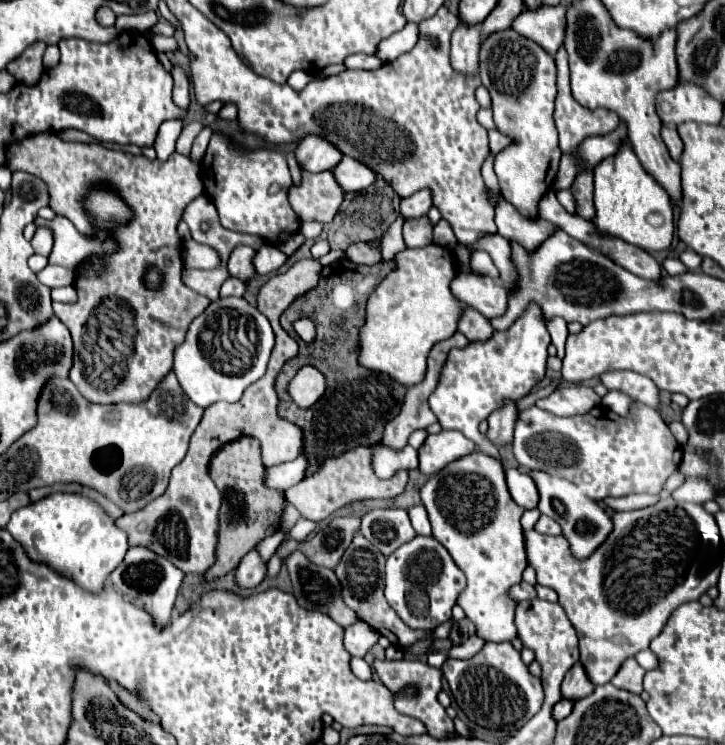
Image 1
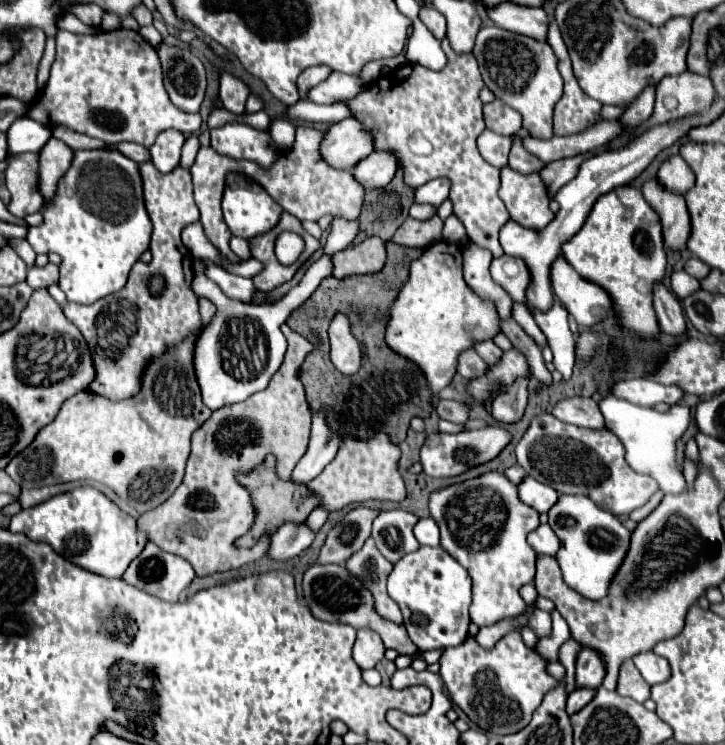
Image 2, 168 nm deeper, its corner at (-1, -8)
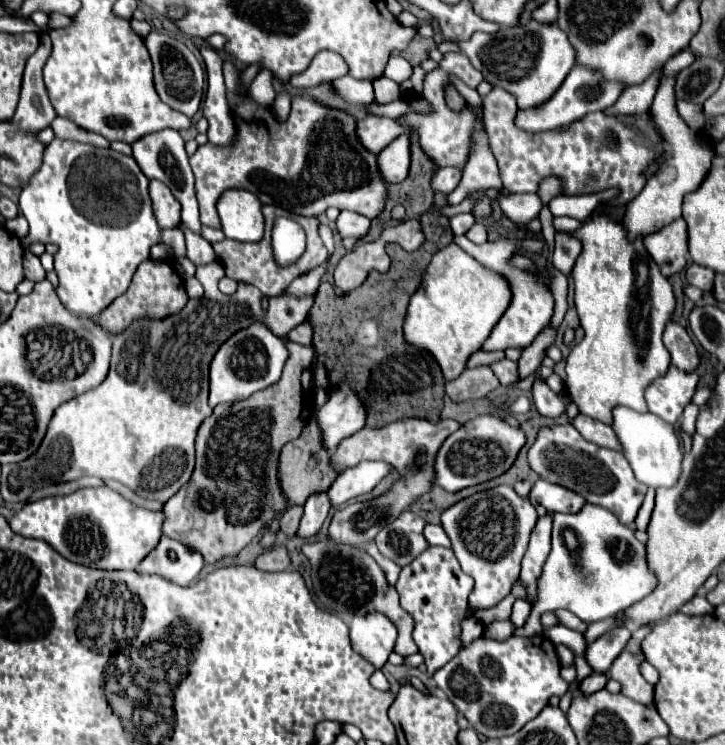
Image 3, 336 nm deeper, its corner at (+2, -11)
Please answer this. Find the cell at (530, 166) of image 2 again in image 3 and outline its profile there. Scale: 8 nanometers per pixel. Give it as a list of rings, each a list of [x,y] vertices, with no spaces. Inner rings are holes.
[[[503,87],[491,89],[483,99],[483,111],[491,151],[499,163],[503,187],[509,193],[537,193],[543,179],[557,177],[563,183],[563,195],[589,195],[617,187],[619,195],[607,201],[607,205],[627,205],[645,187],[647,167],[665,151],[663,137],[649,113],[605,115],[597,111],[561,129],[529,133],[515,127],[517,101]]]

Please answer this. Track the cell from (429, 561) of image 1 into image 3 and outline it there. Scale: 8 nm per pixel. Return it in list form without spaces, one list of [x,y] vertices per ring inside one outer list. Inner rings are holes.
[[[429,547],[413,563],[401,569],[395,589],[399,591],[401,607],[415,619],[413,639],[419,647],[419,653],[425,657],[427,675],[431,677],[461,649],[461,621],[465,619],[467,597],[473,589],[473,579],[461,571],[451,549]]]

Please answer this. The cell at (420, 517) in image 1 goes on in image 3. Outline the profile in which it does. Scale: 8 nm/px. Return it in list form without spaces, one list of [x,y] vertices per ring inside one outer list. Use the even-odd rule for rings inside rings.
[[[427,525],[427,527],[425,527],[425,539],[427,539],[431,545],[451,547],[449,537],[445,535],[445,531],[443,531],[443,527],[441,527],[441,525]]]

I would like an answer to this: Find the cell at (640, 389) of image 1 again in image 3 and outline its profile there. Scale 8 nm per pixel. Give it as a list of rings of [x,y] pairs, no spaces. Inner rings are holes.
[[[701,361],[699,369],[693,373],[683,373],[677,367],[669,367],[667,375],[653,381],[649,385],[645,399],[649,405],[649,411],[657,417],[665,419],[667,423],[675,425],[687,405],[687,401],[693,397],[697,383],[701,381],[701,375],[707,371],[707,363]]]

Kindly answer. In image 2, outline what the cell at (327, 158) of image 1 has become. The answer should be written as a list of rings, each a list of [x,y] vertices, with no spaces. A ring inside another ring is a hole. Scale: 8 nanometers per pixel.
[[[346,118],[326,130],[320,154],[326,164],[352,170],[356,162],[372,154],[372,136],[356,118]]]

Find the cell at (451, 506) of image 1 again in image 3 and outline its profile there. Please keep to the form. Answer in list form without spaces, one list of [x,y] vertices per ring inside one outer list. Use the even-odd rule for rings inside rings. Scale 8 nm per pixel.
[[[507,485],[477,493],[443,511],[441,525],[451,539],[451,549],[461,563],[461,569],[475,581],[475,587],[469,595],[469,605],[473,611],[493,607],[511,593],[511,587],[519,577],[521,559],[525,555],[529,533],[535,521],[535,507],[521,499],[515,489]]]

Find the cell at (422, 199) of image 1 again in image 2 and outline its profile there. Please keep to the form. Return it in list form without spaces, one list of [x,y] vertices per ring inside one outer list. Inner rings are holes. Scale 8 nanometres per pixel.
[[[436,178],[436,180],[430,180],[428,184],[420,186],[414,194],[414,202],[416,204],[430,204],[434,208],[438,208],[442,204],[442,200],[448,198],[448,192],[450,192],[450,184],[448,180],[444,178]]]

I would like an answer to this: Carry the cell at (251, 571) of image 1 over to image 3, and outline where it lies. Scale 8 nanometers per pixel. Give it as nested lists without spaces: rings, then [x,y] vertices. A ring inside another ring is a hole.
[[[327,493],[311,495],[305,501],[305,513],[303,513],[303,519],[301,519],[297,535],[299,537],[311,537],[311,535],[315,535],[321,529],[325,517],[329,513],[329,509],[331,509],[331,503],[329,503],[329,495]]]

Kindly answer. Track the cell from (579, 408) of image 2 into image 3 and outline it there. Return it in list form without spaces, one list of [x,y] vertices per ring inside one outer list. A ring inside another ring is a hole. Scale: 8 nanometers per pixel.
[[[577,415],[573,427],[575,427],[587,441],[591,441],[591,443],[595,443],[595,445],[599,445],[599,447],[615,449],[615,451],[623,453],[623,451],[621,451],[621,443],[619,443],[615,431],[613,431],[609,425],[605,425],[605,423],[601,423],[601,421],[595,421],[595,419],[589,419],[589,417],[585,417],[585,415]]]

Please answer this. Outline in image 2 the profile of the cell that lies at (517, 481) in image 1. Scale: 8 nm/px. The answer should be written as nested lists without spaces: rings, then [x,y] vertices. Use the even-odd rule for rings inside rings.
[[[526,476],[518,484],[518,498],[520,498],[520,502],[532,506],[536,512],[548,512],[556,504],[558,492],[554,488],[550,488],[548,484],[542,484],[542,482]]]

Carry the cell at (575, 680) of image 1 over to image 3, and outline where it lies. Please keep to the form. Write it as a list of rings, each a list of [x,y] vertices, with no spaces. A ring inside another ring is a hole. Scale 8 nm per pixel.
[[[617,627],[603,633],[597,641],[593,641],[587,647],[587,661],[593,667],[593,671],[607,673],[613,659],[617,659],[617,655],[625,649],[629,639],[631,639],[631,631],[627,627]]]

